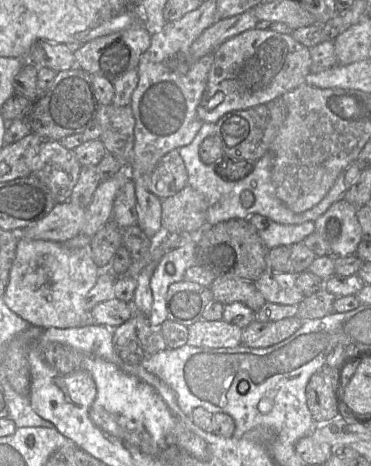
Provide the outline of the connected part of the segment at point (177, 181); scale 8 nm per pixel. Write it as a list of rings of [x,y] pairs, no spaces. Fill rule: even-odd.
[[[179,149],[165,154],[149,179],[149,190],[160,199],[173,196],[188,185],[188,173]]]

